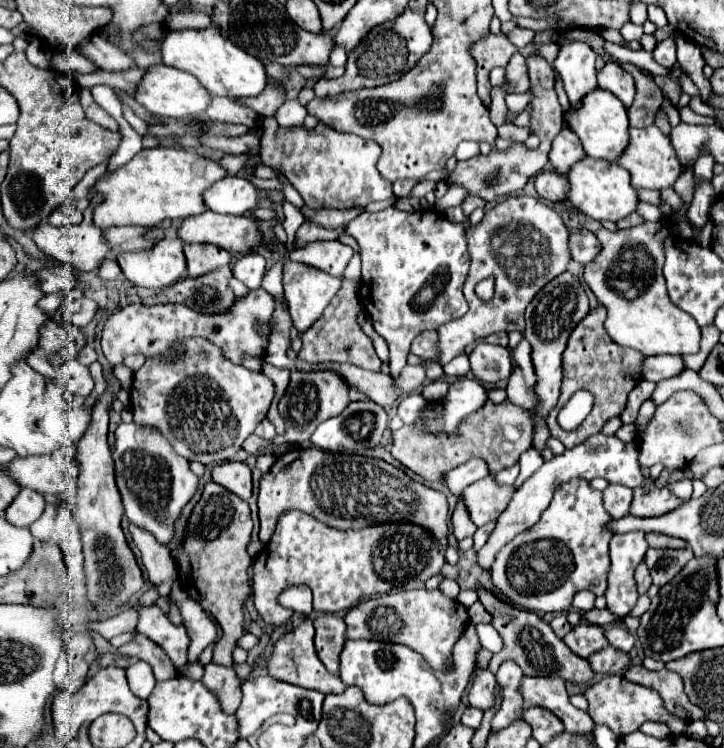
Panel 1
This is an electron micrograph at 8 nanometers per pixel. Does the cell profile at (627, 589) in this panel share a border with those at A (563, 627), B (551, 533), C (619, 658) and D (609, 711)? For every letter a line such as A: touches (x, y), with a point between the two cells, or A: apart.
A: apart
B: touches (610, 563)
C: apart
D: apart

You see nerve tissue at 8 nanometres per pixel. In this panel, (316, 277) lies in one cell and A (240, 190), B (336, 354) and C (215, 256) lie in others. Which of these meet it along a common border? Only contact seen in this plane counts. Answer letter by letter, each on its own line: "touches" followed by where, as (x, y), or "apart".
A: apart
B: touches (325, 308)
C: apart

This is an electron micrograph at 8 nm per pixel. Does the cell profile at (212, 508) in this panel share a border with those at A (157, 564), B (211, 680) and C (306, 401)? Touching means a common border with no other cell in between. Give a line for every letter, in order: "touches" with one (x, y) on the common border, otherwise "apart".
A: touches (176, 564)
B: touches (221, 664)
C: apart

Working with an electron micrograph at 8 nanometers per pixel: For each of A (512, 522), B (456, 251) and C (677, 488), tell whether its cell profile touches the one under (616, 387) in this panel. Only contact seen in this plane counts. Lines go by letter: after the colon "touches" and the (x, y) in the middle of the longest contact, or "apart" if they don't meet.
A: touches (584, 439)
B: apart
C: apart

